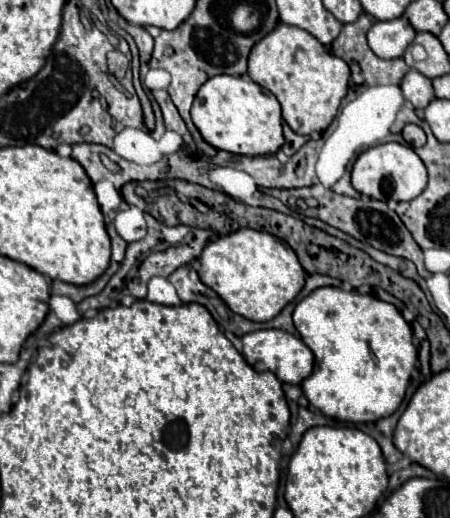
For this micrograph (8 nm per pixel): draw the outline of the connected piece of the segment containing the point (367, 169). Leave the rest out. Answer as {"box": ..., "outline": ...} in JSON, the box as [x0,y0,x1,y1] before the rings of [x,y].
{"box":[351,143,427,201],"outline":[[[383,143],[383,145],[363,151],[357,157],[353,171],[351,171],[351,183],[359,193],[373,197],[373,199],[411,201],[425,189],[427,169],[411,147],[405,147],[401,143]]]}

